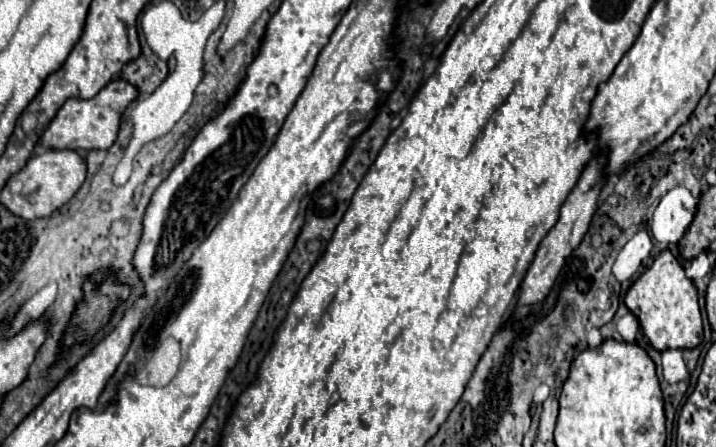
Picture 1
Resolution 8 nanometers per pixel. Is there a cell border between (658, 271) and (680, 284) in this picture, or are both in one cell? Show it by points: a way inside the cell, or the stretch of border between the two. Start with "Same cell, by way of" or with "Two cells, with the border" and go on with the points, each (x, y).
Same cell, by way of (669, 281)

